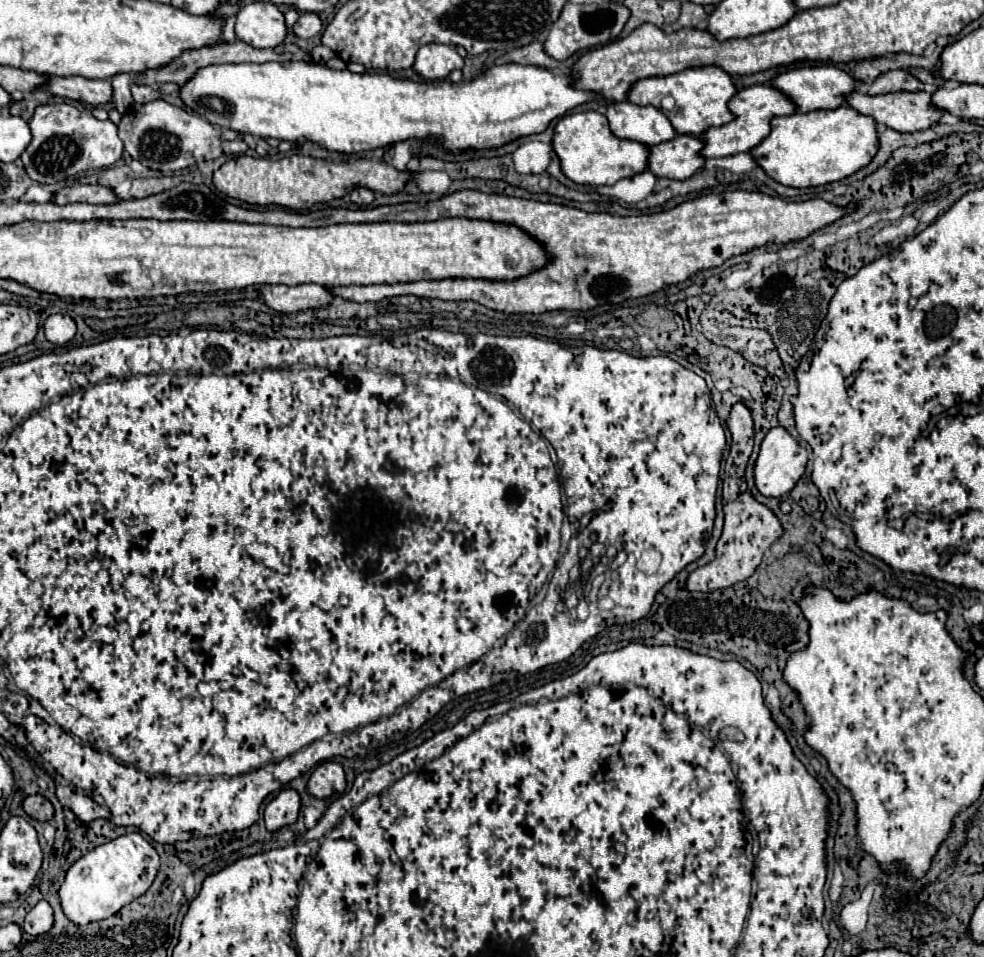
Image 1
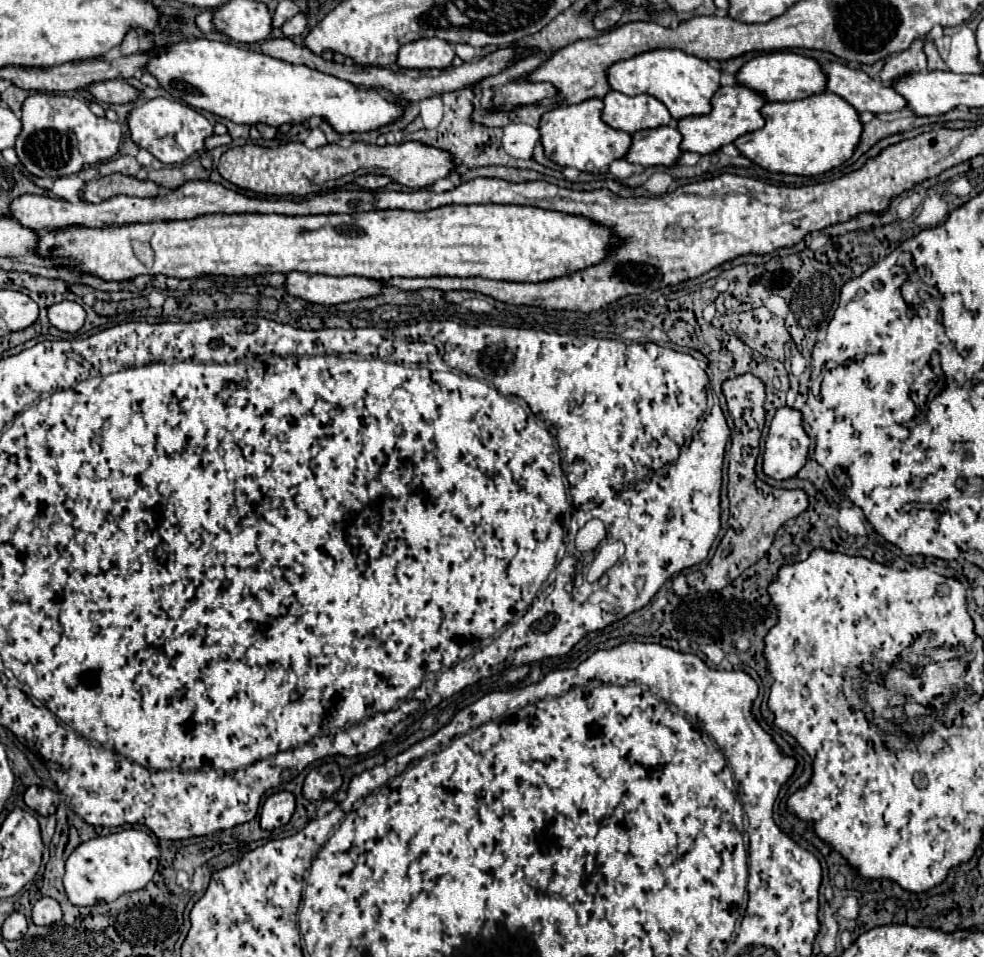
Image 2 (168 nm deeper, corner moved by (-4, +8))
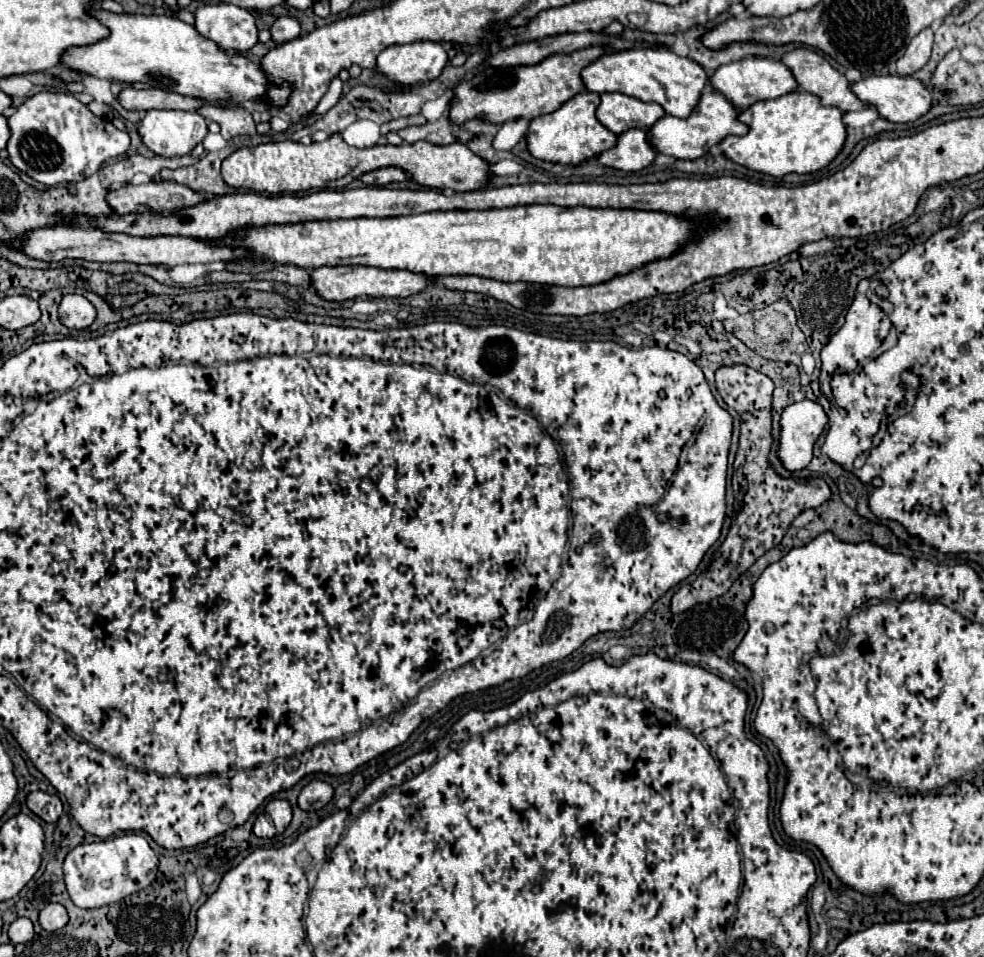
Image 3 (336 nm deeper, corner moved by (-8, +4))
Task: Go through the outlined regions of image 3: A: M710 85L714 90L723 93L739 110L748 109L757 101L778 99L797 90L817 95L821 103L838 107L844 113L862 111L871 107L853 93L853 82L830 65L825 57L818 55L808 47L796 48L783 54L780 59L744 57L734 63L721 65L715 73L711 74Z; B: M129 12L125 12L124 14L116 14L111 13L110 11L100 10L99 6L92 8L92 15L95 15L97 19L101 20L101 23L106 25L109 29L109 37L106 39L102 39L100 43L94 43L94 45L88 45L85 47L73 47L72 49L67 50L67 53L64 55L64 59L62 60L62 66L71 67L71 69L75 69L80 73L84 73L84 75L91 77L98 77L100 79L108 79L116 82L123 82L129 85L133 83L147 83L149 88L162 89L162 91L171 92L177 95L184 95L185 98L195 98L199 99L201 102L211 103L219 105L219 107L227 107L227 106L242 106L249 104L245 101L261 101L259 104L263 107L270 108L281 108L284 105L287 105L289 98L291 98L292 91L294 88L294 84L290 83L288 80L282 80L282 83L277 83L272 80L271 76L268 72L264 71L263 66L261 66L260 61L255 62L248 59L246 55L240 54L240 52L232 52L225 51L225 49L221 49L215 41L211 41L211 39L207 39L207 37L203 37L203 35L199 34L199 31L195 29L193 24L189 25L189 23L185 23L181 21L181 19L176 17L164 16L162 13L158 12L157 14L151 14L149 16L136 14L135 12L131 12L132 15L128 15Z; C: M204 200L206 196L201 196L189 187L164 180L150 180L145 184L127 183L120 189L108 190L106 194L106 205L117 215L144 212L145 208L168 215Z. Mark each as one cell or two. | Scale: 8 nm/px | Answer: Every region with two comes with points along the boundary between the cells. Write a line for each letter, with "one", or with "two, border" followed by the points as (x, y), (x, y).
A: two, border (780, 59), (794, 76), (799, 89)
B: one
C: one

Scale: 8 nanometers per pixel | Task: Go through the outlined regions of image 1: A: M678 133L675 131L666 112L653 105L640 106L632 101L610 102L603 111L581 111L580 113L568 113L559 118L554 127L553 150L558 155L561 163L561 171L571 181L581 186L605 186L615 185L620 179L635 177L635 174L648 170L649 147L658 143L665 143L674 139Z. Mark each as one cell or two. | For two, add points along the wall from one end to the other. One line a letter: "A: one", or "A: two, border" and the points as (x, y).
A: two, border (604, 111), (610, 130), (616, 136), (637, 140), (649, 146)

